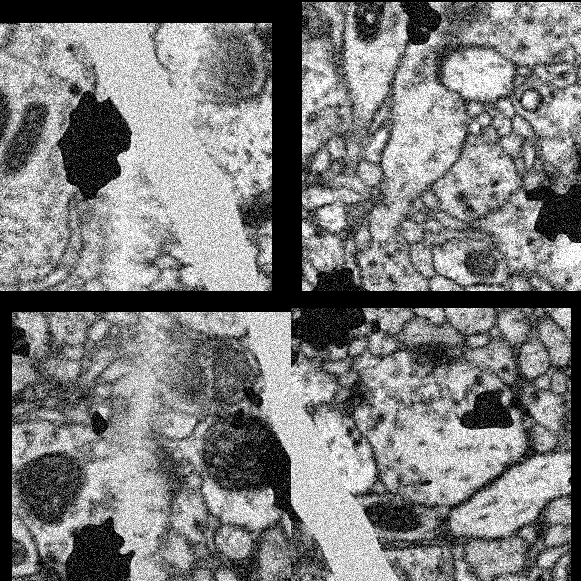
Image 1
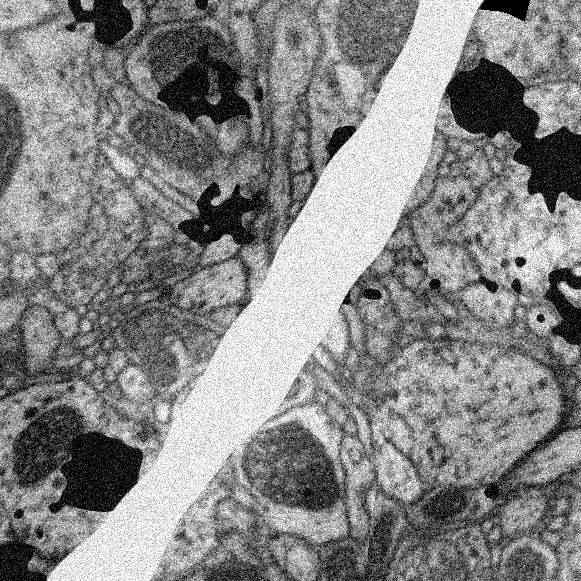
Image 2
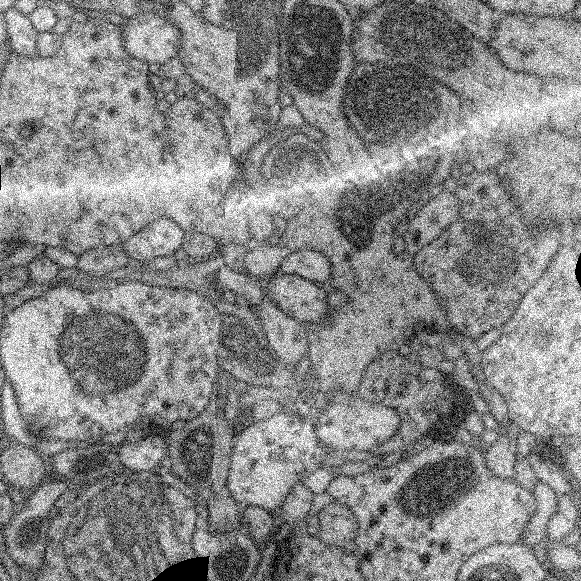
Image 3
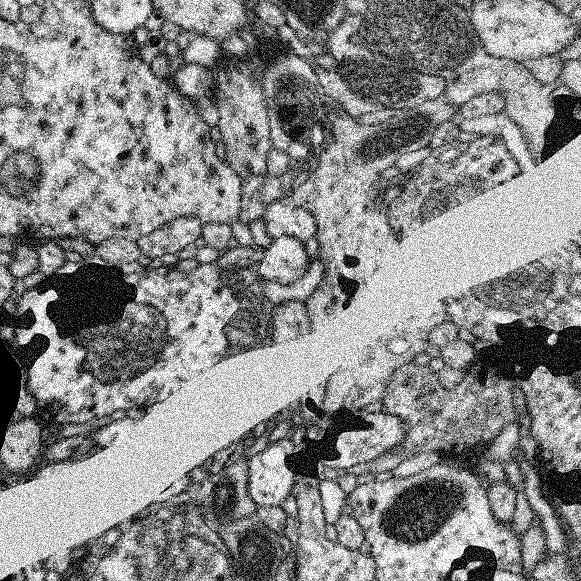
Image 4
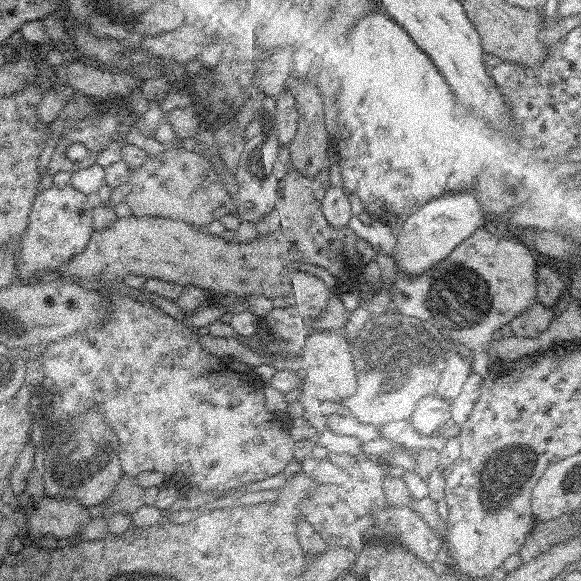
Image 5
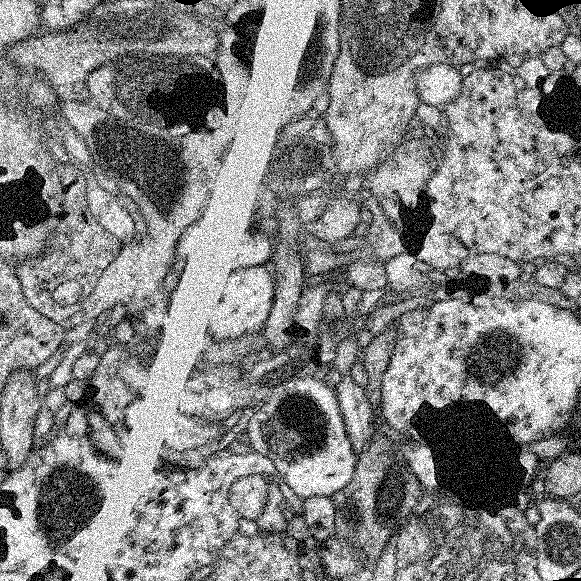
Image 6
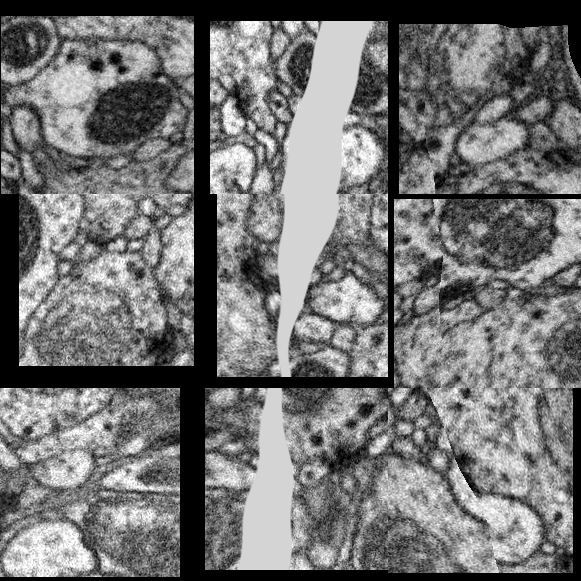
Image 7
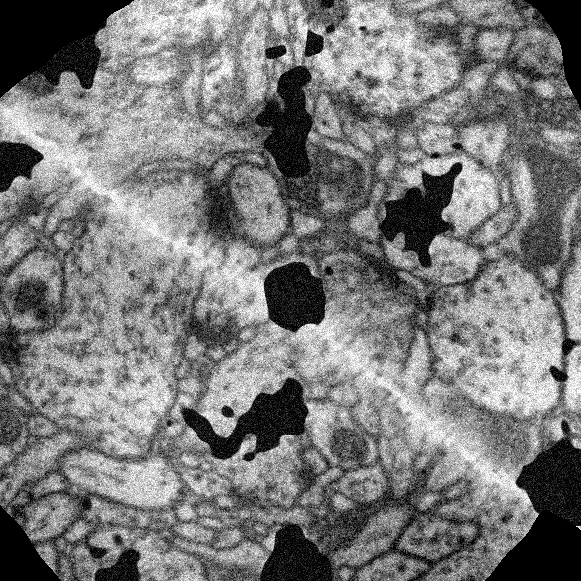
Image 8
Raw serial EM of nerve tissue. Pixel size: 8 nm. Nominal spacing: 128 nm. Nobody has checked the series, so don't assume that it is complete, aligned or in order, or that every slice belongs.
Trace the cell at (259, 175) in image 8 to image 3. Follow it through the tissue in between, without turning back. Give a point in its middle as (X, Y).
(297, 299)

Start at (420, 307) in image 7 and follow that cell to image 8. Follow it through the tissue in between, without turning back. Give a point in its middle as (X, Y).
(333, 434)

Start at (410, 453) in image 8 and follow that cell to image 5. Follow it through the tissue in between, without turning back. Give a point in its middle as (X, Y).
(309, 149)

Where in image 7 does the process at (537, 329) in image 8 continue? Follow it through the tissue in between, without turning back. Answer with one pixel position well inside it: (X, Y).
(526, 212)

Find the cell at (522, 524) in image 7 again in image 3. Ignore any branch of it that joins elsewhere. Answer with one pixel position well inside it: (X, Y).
(146, 37)

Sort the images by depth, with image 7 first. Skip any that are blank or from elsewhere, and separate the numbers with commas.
7, 4, 3, 6, 2, 1, 5, 8

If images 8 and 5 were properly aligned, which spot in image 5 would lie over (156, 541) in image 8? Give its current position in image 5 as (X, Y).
(23, 182)

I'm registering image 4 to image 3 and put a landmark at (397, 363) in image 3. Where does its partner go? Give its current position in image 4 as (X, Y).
(421, 371)

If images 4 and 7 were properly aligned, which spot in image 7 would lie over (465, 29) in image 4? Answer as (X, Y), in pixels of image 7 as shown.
(101, 542)

